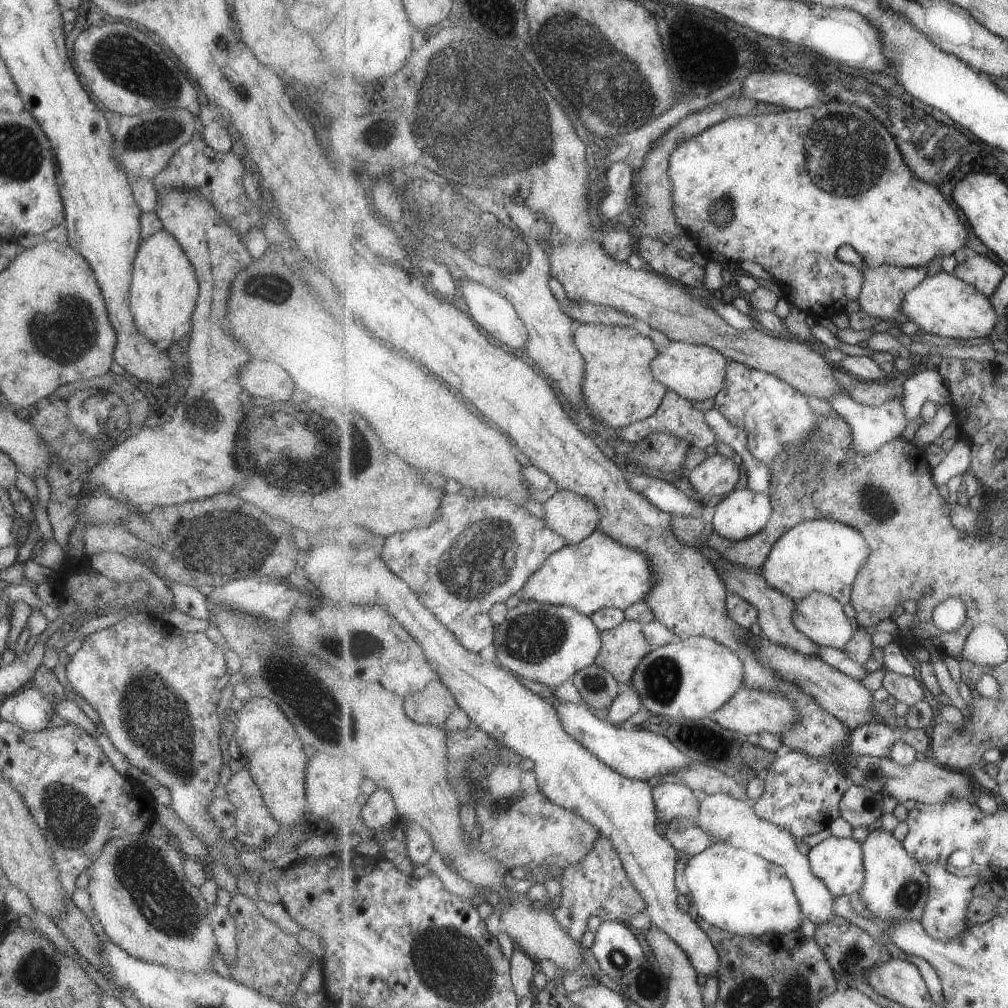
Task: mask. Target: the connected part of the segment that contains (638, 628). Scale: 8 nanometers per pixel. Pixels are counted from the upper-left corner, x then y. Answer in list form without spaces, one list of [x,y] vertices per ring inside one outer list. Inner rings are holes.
[[[626,618],[617,628],[601,631],[603,648],[601,648],[595,663],[611,672],[619,682],[630,683],[633,680],[633,674],[635,674],[637,666],[641,664],[641,660],[652,651],[649,640],[643,632],[643,627],[644,625],[640,622]]]

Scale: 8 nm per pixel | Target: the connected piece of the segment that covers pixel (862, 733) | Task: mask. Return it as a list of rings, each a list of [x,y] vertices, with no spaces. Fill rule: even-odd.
[[[867,722],[853,730],[851,750],[858,755],[889,757],[901,735],[892,726],[881,722]]]

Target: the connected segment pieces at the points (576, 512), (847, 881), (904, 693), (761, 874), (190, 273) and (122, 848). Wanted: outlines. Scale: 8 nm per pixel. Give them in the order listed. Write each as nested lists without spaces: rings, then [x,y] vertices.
[[[558,490],[543,504],[544,520],[555,532],[565,536],[568,544],[589,538],[601,522],[601,512],[593,500],[573,490]]]
[[[832,835],[821,844],[812,847],[809,856],[813,874],[819,876],[836,897],[850,896],[863,888],[866,877],[864,848],[853,836],[839,838]]]
[[[889,670],[882,680],[882,687],[897,701],[903,702],[908,707],[921,702],[924,698],[929,698],[923,683],[917,678],[895,674],[895,672]]]
[[[713,842],[710,847],[688,859],[685,878],[697,916],[713,926],[739,936],[758,937],[765,934],[773,938],[776,935],[782,937],[800,930],[801,922],[806,917],[793,881],[783,866],[769,862],[764,856],[737,848],[728,842]]]
[[[165,229],[140,240],[132,262],[129,306],[133,324],[139,334],[153,342],[157,350],[189,334],[191,314],[198,297],[198,280],[194,268],[179,243]]]
[[[148,831],[107,839],[99,856],[87,868],[89,882],[86,889],[94,916],[99,920],[109,941],[137,960],[199,974],[213,970],[213,956],[217,952],[217,946],[211,924],[205,916],[207,904],[199,889],[191,885],[183,875],[183,858],[172,840],[156,837]]]

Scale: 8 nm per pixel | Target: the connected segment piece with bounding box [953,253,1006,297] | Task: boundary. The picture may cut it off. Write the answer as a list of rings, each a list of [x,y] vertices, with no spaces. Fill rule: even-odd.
[[[972,253],[967,260],[959,262],[953,272],[957,278],[973,284],[979,292],[985,292],[985,296],[989,297],[997,292],[1006,274],[1003,266],[999,266],[987,256]]]

